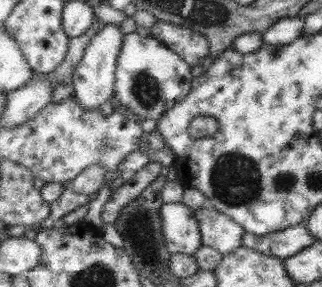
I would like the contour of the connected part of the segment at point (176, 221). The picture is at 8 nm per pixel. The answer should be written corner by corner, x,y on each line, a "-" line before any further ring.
181,203
160,206
160,225
164,245
170,254
192,255
202,245
198,232
198,221
192,209

